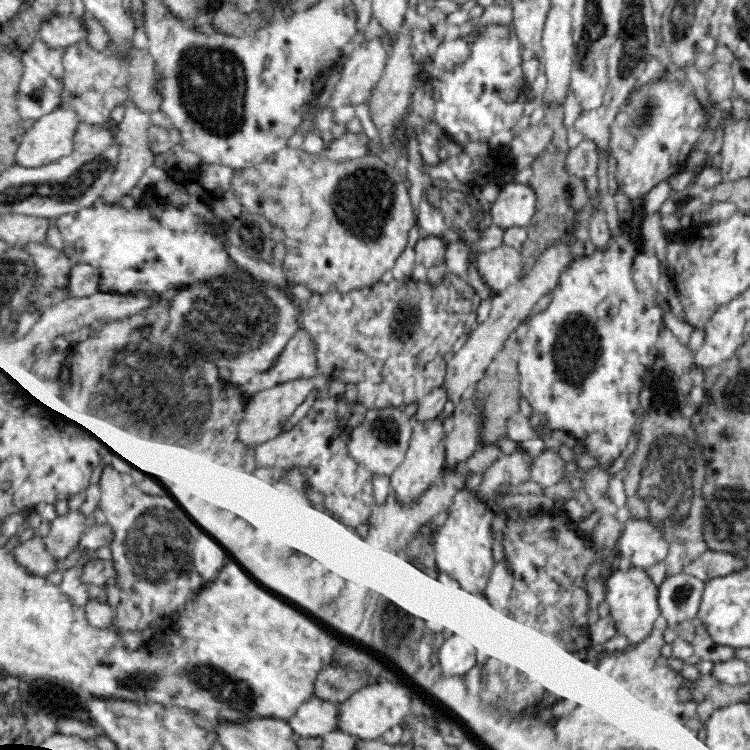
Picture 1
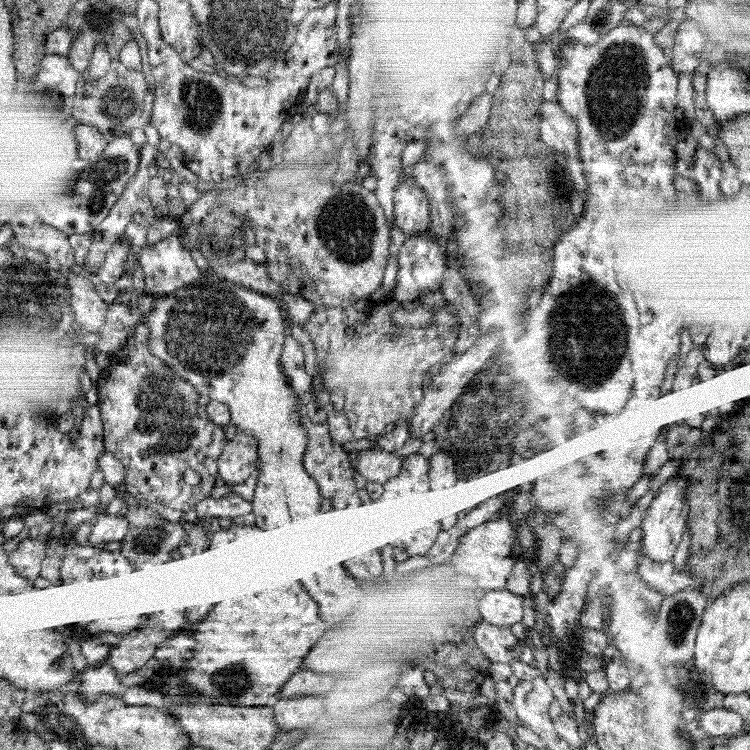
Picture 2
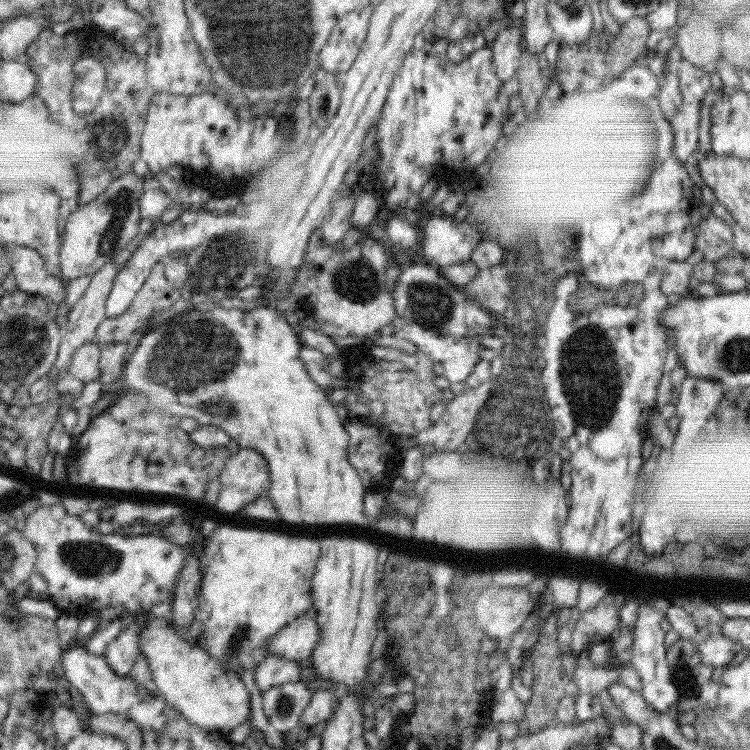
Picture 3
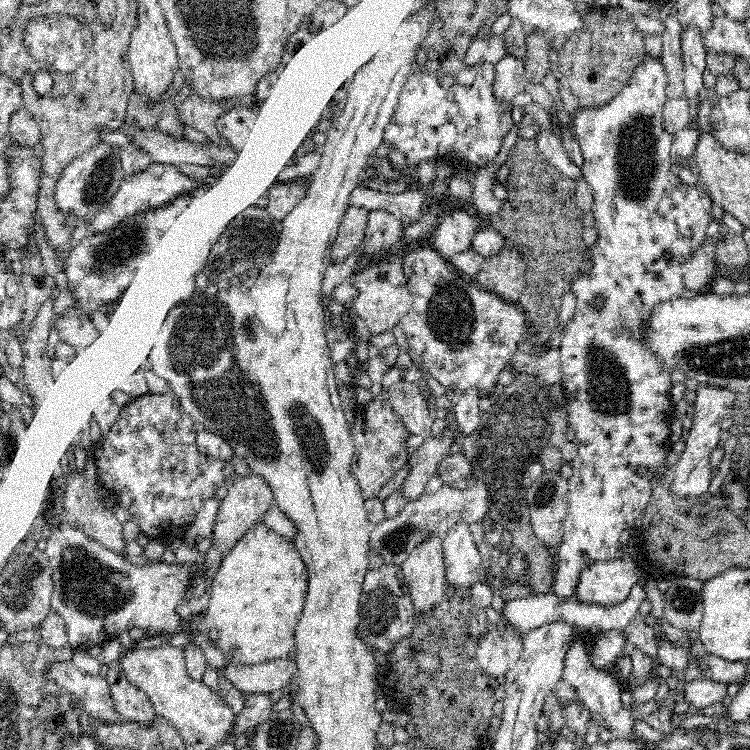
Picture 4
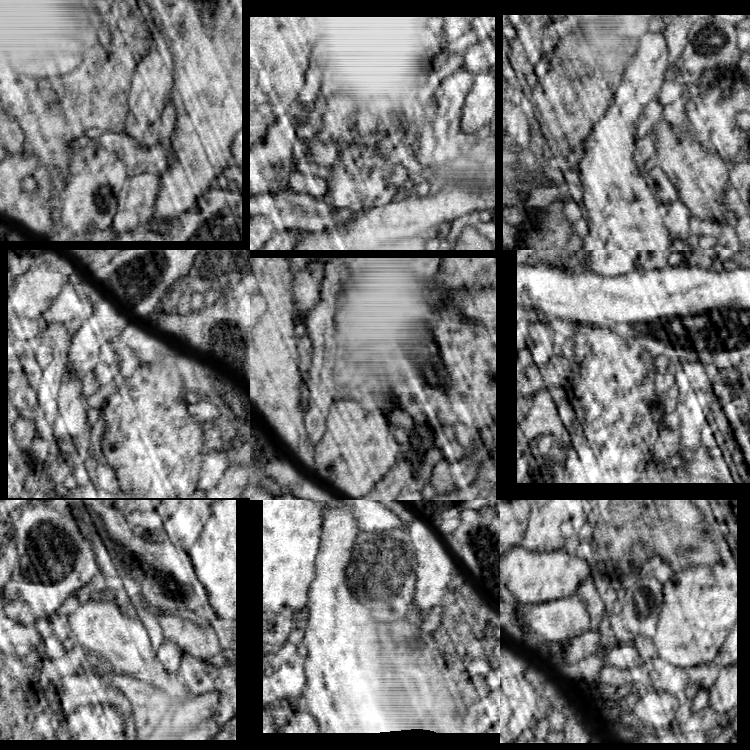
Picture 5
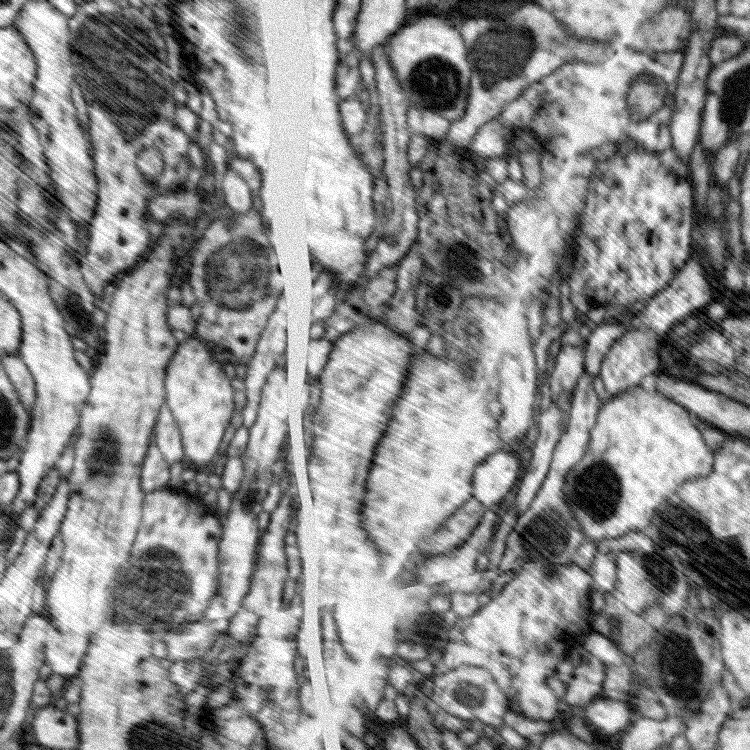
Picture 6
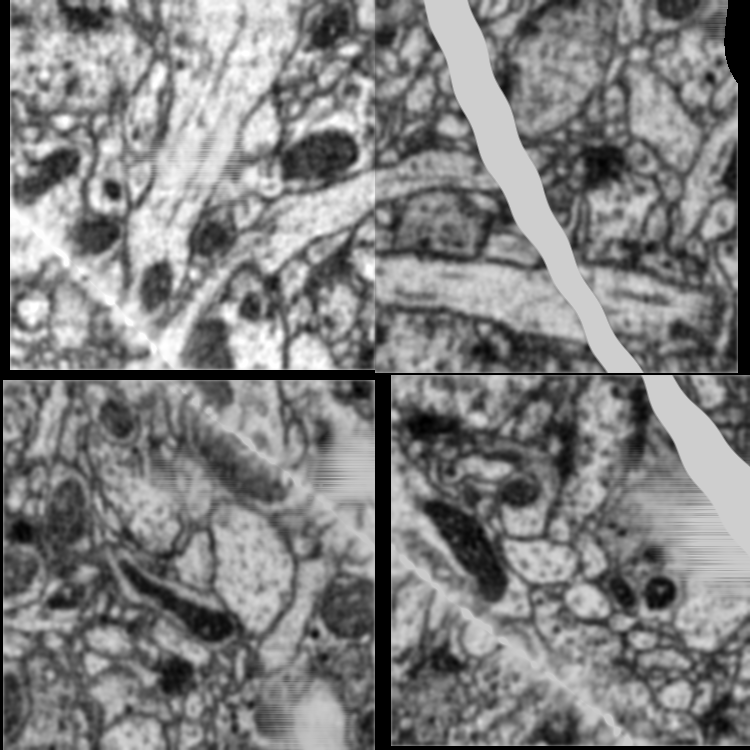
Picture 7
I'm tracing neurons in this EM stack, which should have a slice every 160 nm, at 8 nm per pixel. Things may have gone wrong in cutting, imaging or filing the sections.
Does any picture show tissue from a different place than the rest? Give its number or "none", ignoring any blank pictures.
6

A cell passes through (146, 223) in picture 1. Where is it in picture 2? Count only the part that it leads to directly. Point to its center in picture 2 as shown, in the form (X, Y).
(168, 266)

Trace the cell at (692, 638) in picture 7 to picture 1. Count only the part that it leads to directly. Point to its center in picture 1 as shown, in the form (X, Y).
(747, 609)

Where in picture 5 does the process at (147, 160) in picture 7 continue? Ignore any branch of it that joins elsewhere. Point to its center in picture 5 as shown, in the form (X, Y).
(139, 197)

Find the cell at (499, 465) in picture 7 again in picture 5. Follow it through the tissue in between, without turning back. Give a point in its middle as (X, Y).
(448, 477)

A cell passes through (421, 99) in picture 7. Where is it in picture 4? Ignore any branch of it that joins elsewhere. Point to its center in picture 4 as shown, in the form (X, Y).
(510, 75)

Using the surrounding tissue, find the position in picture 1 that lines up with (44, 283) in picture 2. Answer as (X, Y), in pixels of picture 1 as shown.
(25, 273)

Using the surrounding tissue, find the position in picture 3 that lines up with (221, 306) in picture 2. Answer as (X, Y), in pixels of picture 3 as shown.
(215, 337)

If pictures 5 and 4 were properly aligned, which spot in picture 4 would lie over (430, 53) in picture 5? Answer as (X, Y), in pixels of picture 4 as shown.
(449, 42)

